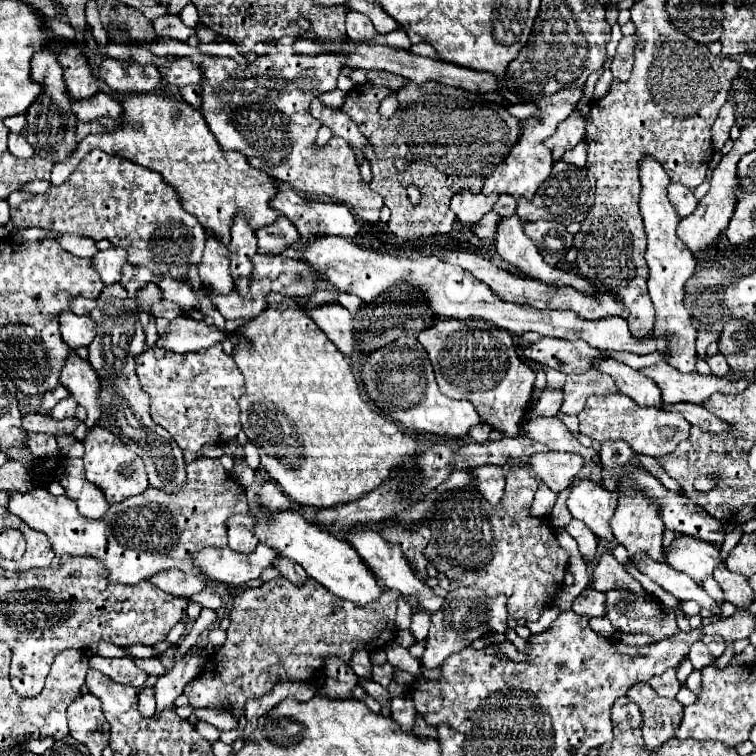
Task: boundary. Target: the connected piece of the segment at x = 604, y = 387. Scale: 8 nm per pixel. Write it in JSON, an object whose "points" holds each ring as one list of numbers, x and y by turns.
{"points":[[590,369,584,375,568,375,566,385,564,385,564,403,562,403,562,413,566,415,578,415,584,409,584,401,590,395,610,395,618,391,616,381,608,375,602,373,600,369]]}

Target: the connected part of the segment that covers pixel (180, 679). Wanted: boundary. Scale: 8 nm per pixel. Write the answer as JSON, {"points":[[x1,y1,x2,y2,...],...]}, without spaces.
{"points":[[192,649,184,655,184,659,174,665,168,673,158,677,154,691,156,691,156,715,160,715,164,709,172,707,176,697,182,695,184,685,192,681,192,677,198,677,204,659,198,657,198,653,206,653,204,649]]}

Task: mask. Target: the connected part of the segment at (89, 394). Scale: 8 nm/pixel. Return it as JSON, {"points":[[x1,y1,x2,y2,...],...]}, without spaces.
{"points":[[76,351,70,353,62,373,60,383,68,387,70,395,86,407,88,419,84,421,86,427,92,427,100,417,100,377,92,371,92,365,76,355]]}

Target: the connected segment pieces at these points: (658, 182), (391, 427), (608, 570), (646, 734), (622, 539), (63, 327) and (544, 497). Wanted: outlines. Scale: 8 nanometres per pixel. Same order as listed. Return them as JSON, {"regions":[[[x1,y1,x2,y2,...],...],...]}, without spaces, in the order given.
{"regions":[[[642,159,640,161,640,181,642,181,642,193,640,193,640,215,644,219,646,235,648,235,648,247,646,247,646,261,650,267,650,277,648,277,648,291,650,299,656,309,656,321,654,321,654,333,656,335,668,335,672,341,668,341,668,353,670,353,670,365,680,369,680,371,696,371,696,349,694,341,698,331,694,329,690,315,684,307,684,283,694,275,696,259,688,251,688,247,680,241,676,235,676,225,680,217,674,213,668,197,666,197,666,187,668,187,668,175,662,169,662,165,656,159]],[[272,293,268,297,268,309,244,327,238,327,236,333,250,339,250,345,234,347,234,361,246,381,246,393,240,397,242,431,246,431,258,447,260,465,296,503,318,509,346,505,380,487,402,463,414,457,418,441,406,427,386,421,368,401,364,401,350,361,294,299]],[[604,553,598,561,598,565,594,567,592,587,600,592,611,589,628,589,640,597,652,599,652,595,648,591,644,591,644,587,630,573,626,573,622,569,622,565,616,561,612,553]],[[638,683,628,689,626,697,640,707,642,713,642,739,648,749,660,749,670,737,670,729,676,729,682,717,684,705,676,699,660,697,648,683]],[[620,489,620,499,618,499,618,507,616,513,610,521,612,525,612,533,616,537,616,541,620,545,626,547,626,551,630,553,628,557,628,567,634,567,634,555,636,553,646,553,650,559,660,559,662,557,662,533,664,533,664,523,660,521,658,515,658,505,652,503,648,497,642,497,640,493,632,493,632,491,624,491]],[[72,311,60,315,60,331,62,339,70,345,70,349,86,347,96,337,96,323,92,317,78,317]],[[540,483,538,491,536,491,536,497,534,497,534,501,532,501,532,507,530,507,530,515,532,515,532,517,536,515,537,518,548,517,548,514,551,514,552,508,556,503,556,497,558,497,558,495,556,495,554,491,550,491,548,485]]]}

